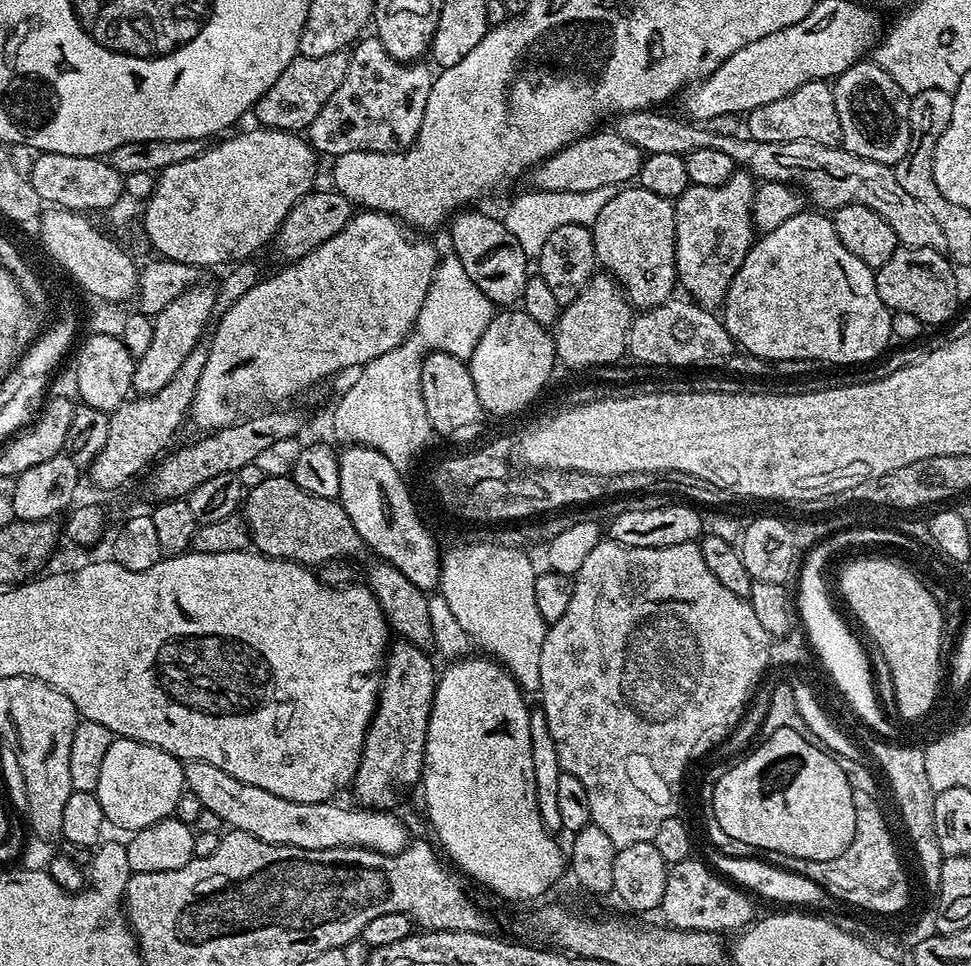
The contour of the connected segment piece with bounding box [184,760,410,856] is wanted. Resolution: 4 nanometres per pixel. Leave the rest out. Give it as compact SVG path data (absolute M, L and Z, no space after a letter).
M190 760L184 764L187 791L198 794L198 802L206 810L218 814L221 825L229 829L254 834L262 842L278 846L298 846L306 850L326 848L369 848L382 854L398 854L410 843L408 828L392 810L375 810L360 806L343 808L337 802L303 804L278 798L270 790L258 790L246 782L238 782L226 770L210 766L210 762Z

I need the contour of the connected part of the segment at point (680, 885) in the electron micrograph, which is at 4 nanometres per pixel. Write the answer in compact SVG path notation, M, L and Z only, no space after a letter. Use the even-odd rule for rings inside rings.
M689 858L671 865L666 878L666 890L662 893L659 915L664 915L663 923L669 928L681 928L682 930L702 930L703 932L718 932L721 934L739 933L753 923L752 916L753 897L741 887L729 882L724 876L717 874L703 859Z

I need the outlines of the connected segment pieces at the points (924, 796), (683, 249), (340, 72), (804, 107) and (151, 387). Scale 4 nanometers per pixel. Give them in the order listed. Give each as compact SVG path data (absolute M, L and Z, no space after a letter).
M884 744L880 748L880 768L892 787L892 796L896 799L896 808L904 819L904 828L916 847L916 856L920 859L920 868L924 871L924 884L932 891L939 893L940 875L944 857L934 834L934 802L936 793L930 786L930 778L926 778L926 758L923 751L916 748L903 748L900 744Z
M738 170L730 178L726 178L726 182L722 182L722 186L698 186L697 184L689 184L688 189L681 194L674 202L676 206L676 278L681 289L685 288L687 295L691 297L695 303L701 308L716 310L723 305L730 282L734 278L734 274L738 274L738 266L742 266L742 262L746 258L746 254L752 249L754 243L754 221L752 218L752 209L756 202L756 186L757 181L751 172L747 170Z
M347 51L322 54L322 58L297 55L290 66L278 74L278 82L274 82L274 86L270 86L270 90L258 98L254 109L255 123L283 132L303 133L314 122L314 118L318 118L318 110L330 102L330 94L342 86L342 78L346 78L348 57Z
M815 80L798 86L786 98L766 102L746 116L747 139L758 142L818 142L831 148L841 147L844 143L842 122L838 122L838 106L834 106L832 84L826 80Z
M203 282L197 283L182 294L178 294L174 302L170 302L154 317L152 322L154 339L150 341L146 354L136 360L136 369L132 379L133 393L155 394L174 378L182 362L186 361L187 354L193 350L194 344L206 332L208 319L210 319L210 324L217 311L214 306L215 294L215 287L207 288Z

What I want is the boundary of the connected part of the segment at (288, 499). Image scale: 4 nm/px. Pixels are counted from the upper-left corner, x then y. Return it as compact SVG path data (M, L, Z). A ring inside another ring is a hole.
M266 476L262 482L258 482L258 486L247 489L242 515L250 525L251 547L276 560L293 560L295 564L305 566L323 566L331 560L356 558L354 556L359 554L360 548L362 552L358 530L354 530L354 522L350 522L350 514L346 514L339 499L314 498L314 494L306 494L302 486L295 484L291 476Z

